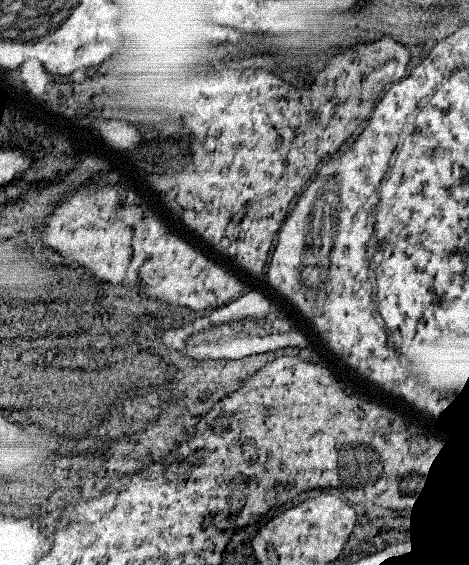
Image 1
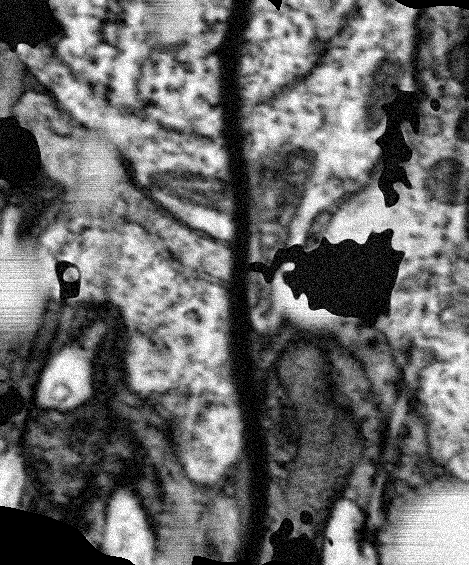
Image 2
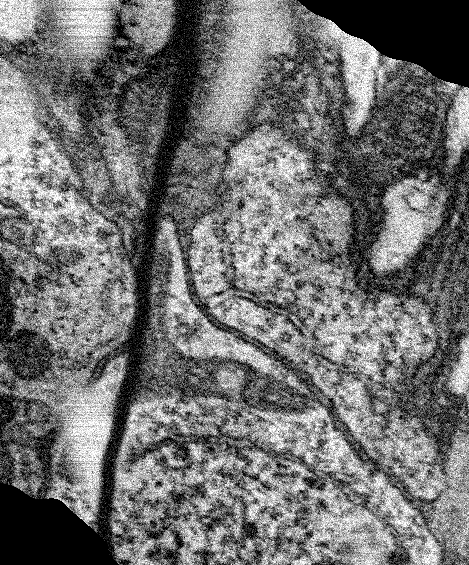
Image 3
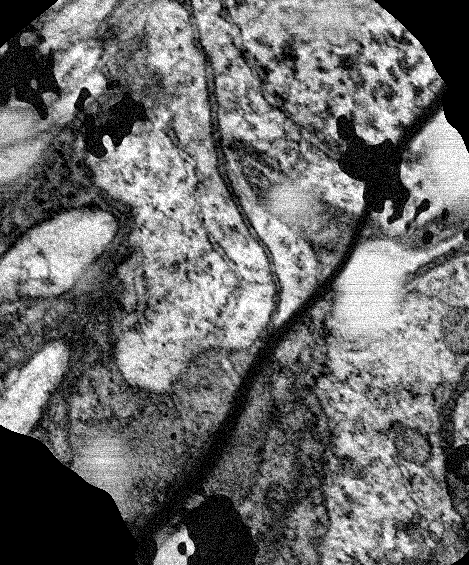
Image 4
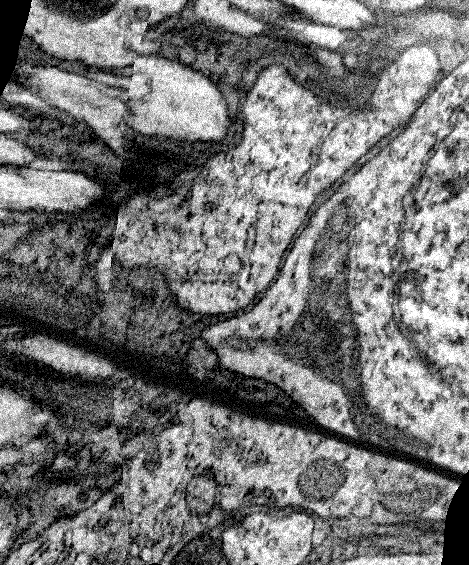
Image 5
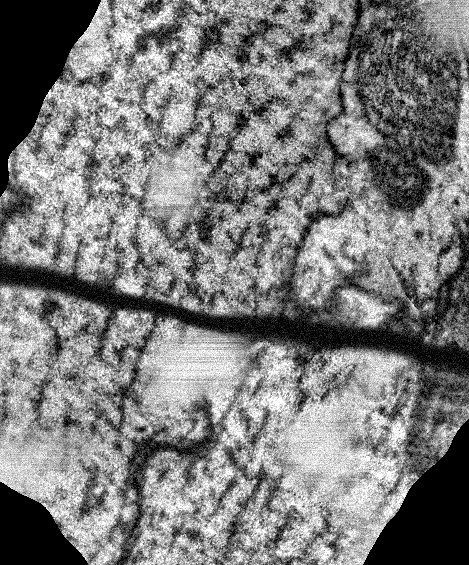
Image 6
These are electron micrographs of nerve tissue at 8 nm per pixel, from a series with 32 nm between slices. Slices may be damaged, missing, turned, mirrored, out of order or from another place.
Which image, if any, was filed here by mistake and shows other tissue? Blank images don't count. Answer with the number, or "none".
6

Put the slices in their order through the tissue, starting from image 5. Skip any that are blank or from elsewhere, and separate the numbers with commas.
5, 4, 3, 2, 1

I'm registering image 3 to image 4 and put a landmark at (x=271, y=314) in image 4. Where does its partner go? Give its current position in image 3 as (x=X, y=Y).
(x=188, y=272)

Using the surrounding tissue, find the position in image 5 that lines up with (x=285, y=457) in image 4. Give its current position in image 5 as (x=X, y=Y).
(x=126, y=398)

